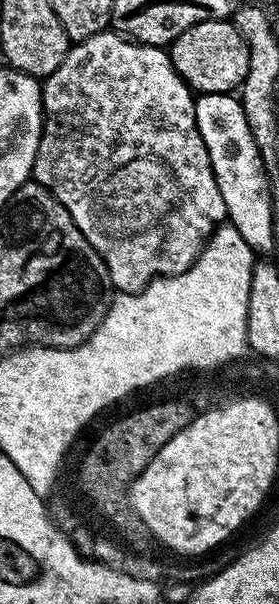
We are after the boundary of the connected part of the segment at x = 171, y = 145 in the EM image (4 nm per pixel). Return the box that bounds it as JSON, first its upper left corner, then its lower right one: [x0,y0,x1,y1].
[32,30,228,294]

